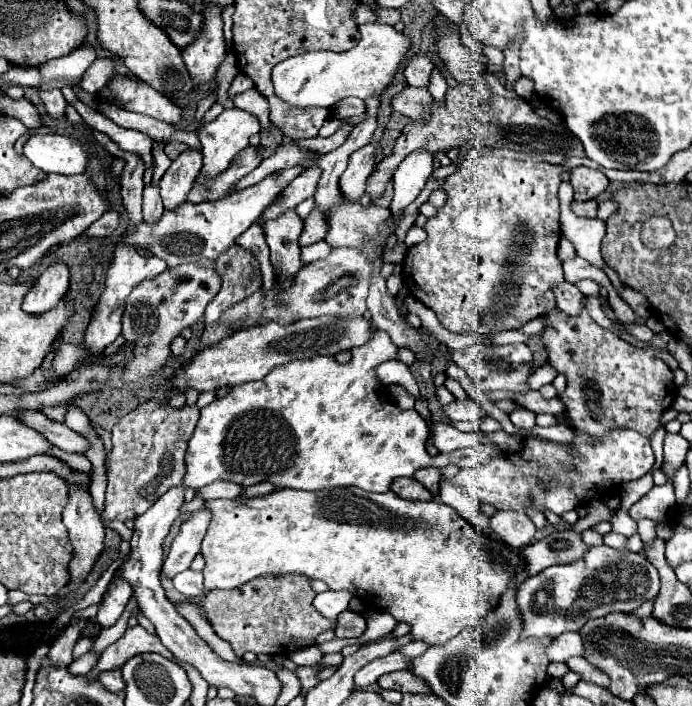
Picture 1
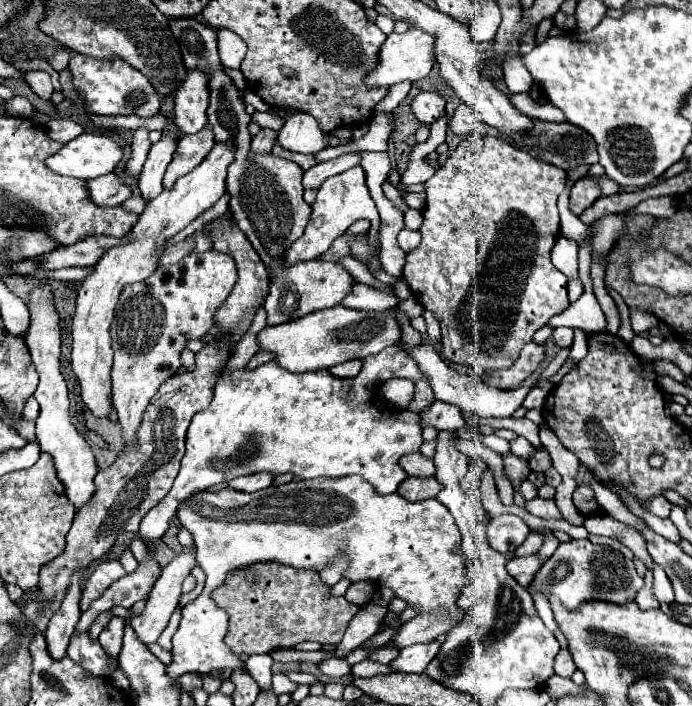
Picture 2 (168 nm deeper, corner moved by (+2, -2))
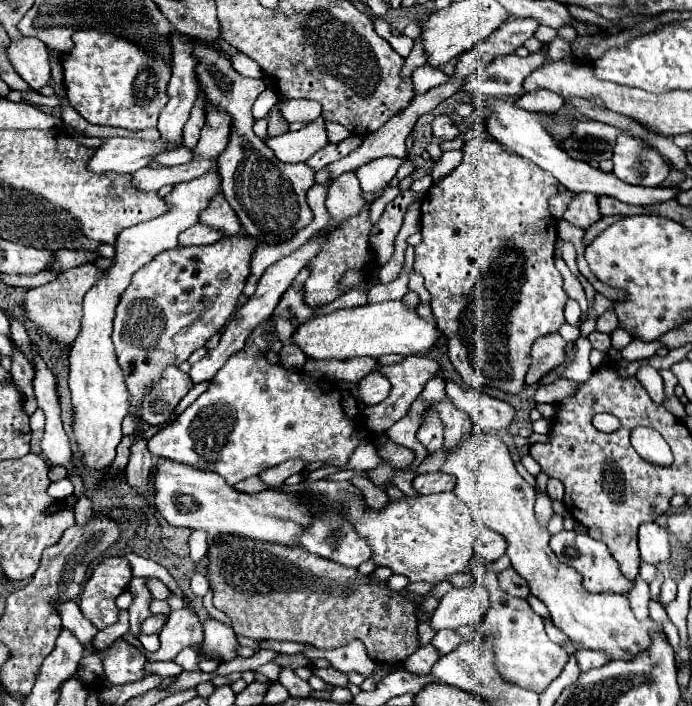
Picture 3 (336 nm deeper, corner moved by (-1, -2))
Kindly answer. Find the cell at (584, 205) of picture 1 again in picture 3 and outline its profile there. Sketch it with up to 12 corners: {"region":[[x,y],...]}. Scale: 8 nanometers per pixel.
{"region":[[598,197],[602,217],[644,213],[612,197]]}

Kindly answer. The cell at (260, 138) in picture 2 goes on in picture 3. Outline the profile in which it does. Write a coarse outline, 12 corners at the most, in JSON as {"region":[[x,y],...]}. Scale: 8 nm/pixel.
{"region":[[276,111],[268,113],[268,137],[288,131],[288,123]]}

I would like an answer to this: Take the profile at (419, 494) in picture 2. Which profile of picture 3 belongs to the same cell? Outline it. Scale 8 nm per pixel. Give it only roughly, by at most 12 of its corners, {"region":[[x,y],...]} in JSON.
{"region":[[442,471],[416,475],[418,495],[452,491],[456,479]]}

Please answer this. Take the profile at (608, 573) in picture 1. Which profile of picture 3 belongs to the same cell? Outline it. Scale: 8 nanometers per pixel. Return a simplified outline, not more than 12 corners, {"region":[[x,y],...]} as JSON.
{"region":[[574,531],[552,535],[562,563],[590,593],[630,593],[634,581],[602,541]]}

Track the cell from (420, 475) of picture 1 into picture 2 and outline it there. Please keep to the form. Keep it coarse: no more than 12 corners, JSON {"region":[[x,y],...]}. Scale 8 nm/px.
{"region":[[407,453],[399,465],[407,475],[433,477],[435,465],[421,453]]}

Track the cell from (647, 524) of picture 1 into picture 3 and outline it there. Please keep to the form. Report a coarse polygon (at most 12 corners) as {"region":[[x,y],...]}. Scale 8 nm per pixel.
{"region":[[664,579],[660,601],[664,605],[676,599],[676,581]]}

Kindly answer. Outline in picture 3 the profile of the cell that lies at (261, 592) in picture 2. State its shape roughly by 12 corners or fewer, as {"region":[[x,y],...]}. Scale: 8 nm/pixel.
{"region":[[220,537],[238,637],[370,659],[418,647],[416,605],[304,547]]}

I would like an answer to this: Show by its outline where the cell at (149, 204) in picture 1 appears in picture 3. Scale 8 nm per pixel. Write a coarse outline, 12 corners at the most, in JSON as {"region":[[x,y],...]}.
{"region":[[172,33],[172,79],[158,131],[182,141],[196,101],[192,47]]}

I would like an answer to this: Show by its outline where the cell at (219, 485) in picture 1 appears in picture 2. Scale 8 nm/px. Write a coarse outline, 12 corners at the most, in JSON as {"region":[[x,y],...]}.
{"region":[[273,473],[237,477],[229,487],[253,493],[273,485]]}

